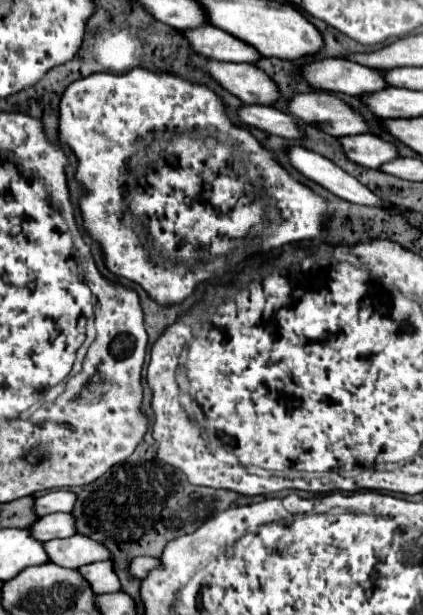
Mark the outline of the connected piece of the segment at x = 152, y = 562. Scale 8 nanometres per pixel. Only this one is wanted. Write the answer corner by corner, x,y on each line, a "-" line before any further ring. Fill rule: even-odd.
136,557
132,563
130,563
130,569
128,573
134,577
134,579
144,579
150,569
154,569
156,565
160,565
160,559
154,559
154,557

